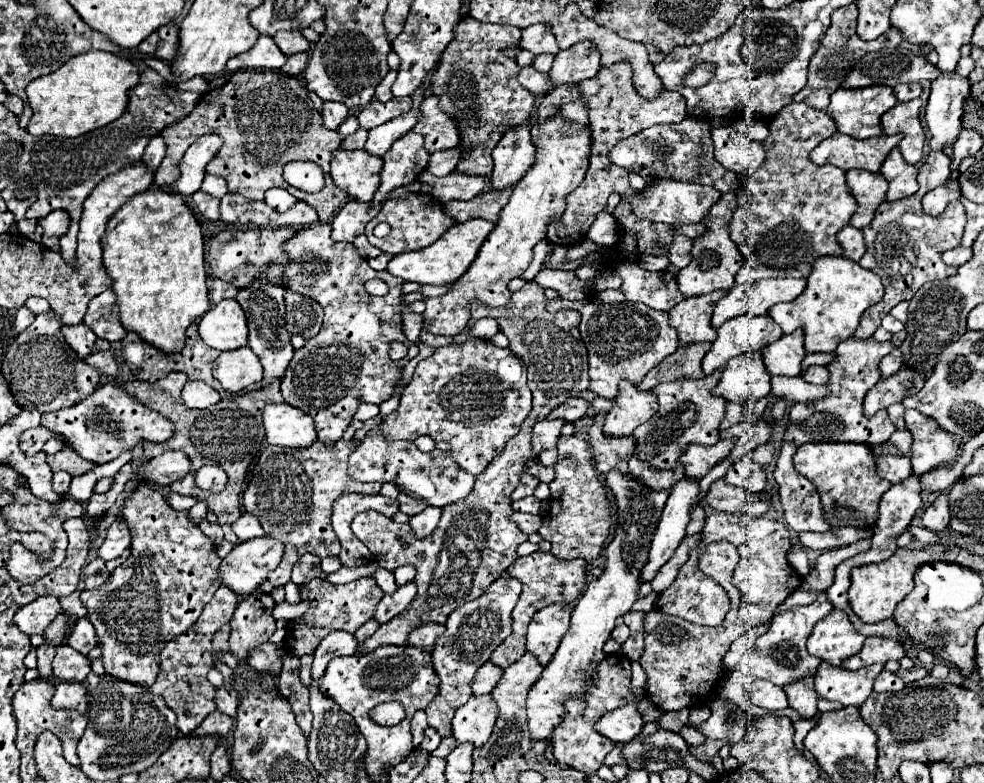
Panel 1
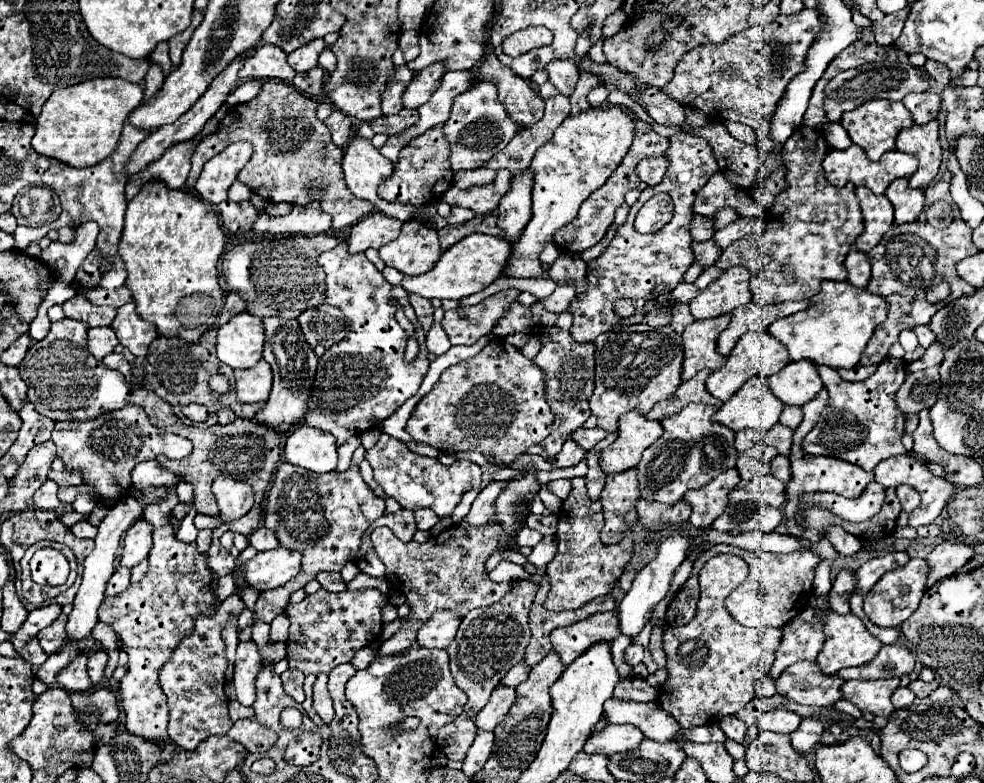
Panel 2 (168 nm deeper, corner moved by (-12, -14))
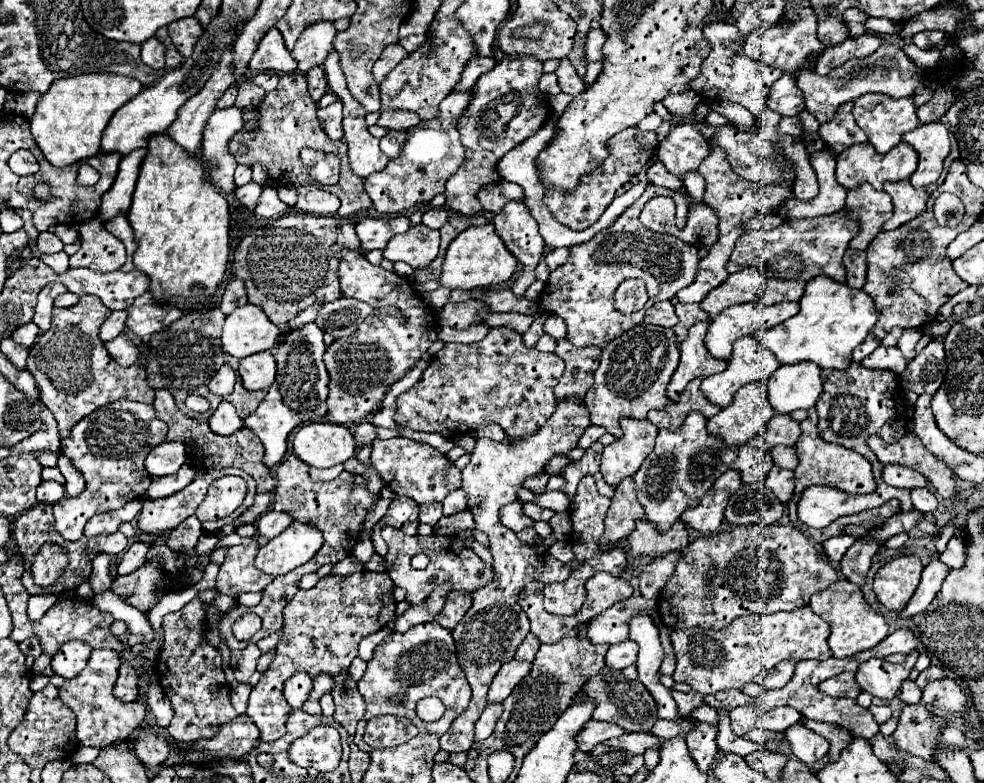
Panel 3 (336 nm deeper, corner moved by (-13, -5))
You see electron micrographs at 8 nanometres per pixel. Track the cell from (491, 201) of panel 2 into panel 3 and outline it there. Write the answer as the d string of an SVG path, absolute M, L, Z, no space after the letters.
M501 181L501 183L489 185L483 191L479 191L481 205L485 207L485 211L489 211L493 215L503 211L507 201L523 201L523 199L525 199L523 189L515 183L509 183L509 181Z

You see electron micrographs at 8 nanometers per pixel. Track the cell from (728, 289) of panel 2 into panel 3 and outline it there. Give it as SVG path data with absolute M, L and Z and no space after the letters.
M745 267L739 273L733 273L727 283L715 287L703 301L701 309L707 311L711 317L717 317L723 309L747 301L755 301L757 295L763 291L767 279L757 267Z

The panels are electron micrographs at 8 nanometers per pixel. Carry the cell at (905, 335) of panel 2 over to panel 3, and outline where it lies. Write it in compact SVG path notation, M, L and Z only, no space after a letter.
M905 329L905 331L903 331L903 335L901 335L897 347L901 349L905 361L915 359L915 355L917 355L917 353L915 353L915 343L921 339L921 335L923 335L921 329Z

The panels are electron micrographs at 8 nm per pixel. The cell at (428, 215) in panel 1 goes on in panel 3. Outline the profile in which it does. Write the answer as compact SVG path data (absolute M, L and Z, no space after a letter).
M417 225L409 231L395 235L387 249L383 251L383 257L389 261L403 261L411 265L413 269L427 267L439 253L439 231Z

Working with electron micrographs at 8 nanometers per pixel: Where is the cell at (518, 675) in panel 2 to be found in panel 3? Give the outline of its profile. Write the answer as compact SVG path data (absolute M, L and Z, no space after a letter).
M527 633L527 637L523 639L523 643L519 645L515 657L523 659L523 661L533 661L535 655L537 655L537 651L539 651L539 645L541 645L539 639L533 633Z

